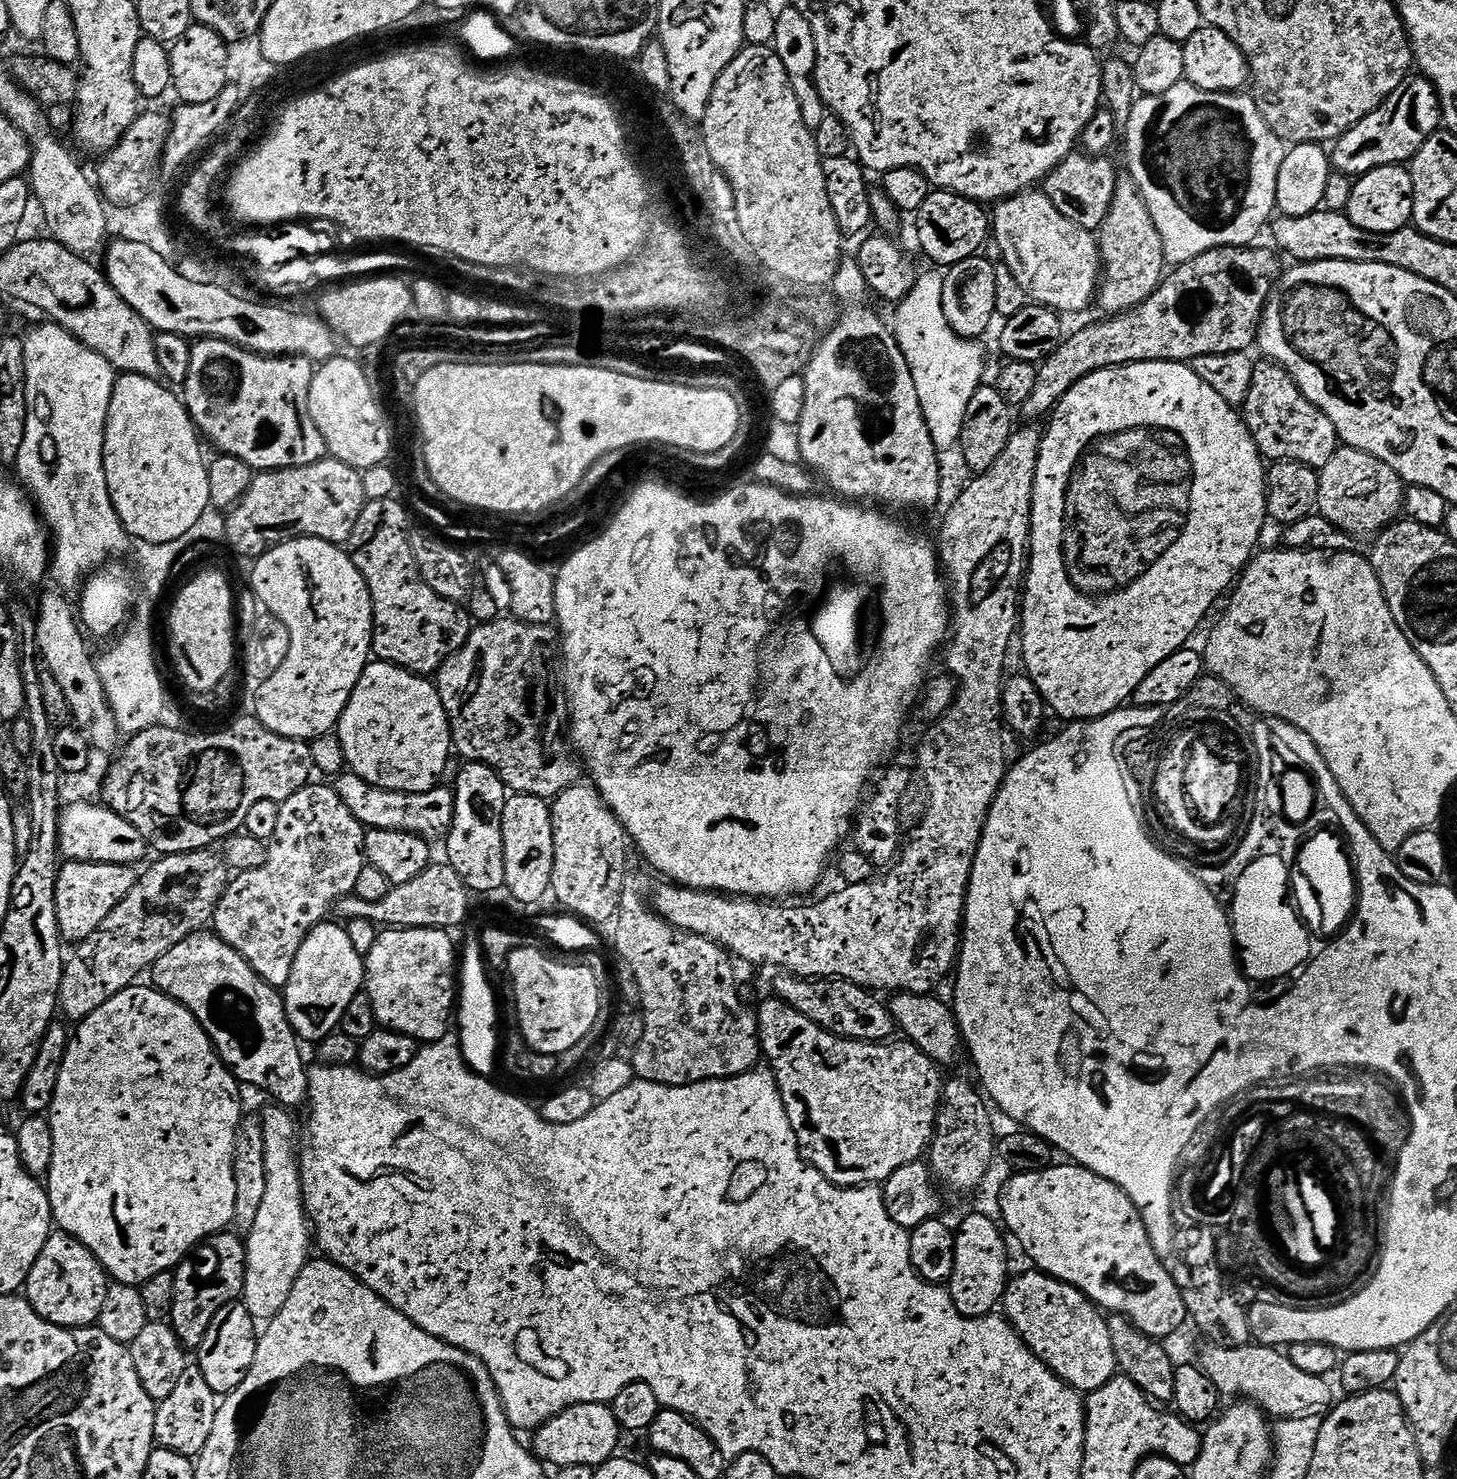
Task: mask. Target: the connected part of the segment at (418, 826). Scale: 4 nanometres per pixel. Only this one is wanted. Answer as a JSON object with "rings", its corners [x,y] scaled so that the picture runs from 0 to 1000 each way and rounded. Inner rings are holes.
{"rings":[[[237,521],[230,525],[229,532],[237,548],[240,548],[240,550],[243,550],[243,553],[246,553],[251,561],[276,561],[283,563],[286,565],[297,567],[301,563],[302,565],[307,563],[310,558],[313,540],[310,532],[300,531],[294,535],[268,535],[260,533],[259,530],[251,529],[241,521]]]}

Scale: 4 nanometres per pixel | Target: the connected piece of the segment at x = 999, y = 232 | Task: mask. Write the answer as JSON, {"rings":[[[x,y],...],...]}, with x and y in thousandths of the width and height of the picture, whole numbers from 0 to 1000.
{"rings":[[[715,128],[700,130],[693,135],[687,135],[683,139],[682,143],[679,146],[679,157],[682,165],[684,162],[686,167],[686,175],[695,183],[696,188],[701,191],[701,196],[704,196],[706,204],[723,208],[728,212],[744,211],[751,206],[756,189],[756,179],[753,160],[747,155],[732,147],[732,145],[729,145]]]}

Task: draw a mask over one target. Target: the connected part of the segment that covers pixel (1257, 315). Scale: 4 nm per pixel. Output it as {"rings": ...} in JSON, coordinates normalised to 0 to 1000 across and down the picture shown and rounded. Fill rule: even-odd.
{"rings":[[[854,166],[852,168],[834,168],[828,172],[825,172],[822,174],[819,174],[813,178],[808,178],[800,186],[795,193],[792,196],[792,199],[789,199],[789,201],[787,201],[787,204],[784,204],[781,207],[778,207],[774,211],[761,213],[760,216],[755,216],[753,219],[747,219],[745,222],[741,222],[739,225],[734,227],[732,229],[728,231],[728,233],[723,237],[721,240],[716,243],[712,248],[712,258],[710,258],[710,264],[707,268],[704,269],[703,273],[699,274],[699,279],[704,281],[704,285],[714,285],[720,281],[727,273],[728,270],[732,266],[738,261],[743,256],[745,256],[748,253],[751,253],[754,250],[759,250],[760,249],[769,249],[771,246],[780,246],[781,245],[792,245],[793,243],[806,243],[808,245],[817,245],[824,241],[828,239],[844,239],[845,238],[857,238],[857,236],[863,232],[863,222],[865,216],[868,215],[868,210],[870,208],[870,204],[874,199],[874,195],[876,194],[877,190],[880,186],[880,181],[879,181],[879,174],[876,172],[872,167],[862,168],[863,166]]]}

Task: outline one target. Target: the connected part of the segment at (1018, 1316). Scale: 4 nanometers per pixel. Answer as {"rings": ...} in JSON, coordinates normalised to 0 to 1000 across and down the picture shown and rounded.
{"rings":[[[713,859],[708,859],[698,865],[697,863],[693,865],[692,872],[689,873],[688,880],[688,889],[703,906],[704,910],[731,936],[734,936],[742,943],[758,939],[759,934],[762,934],[767,929],[765,907],[762,905],[762,897],[758,888],[736,868],[724,865]]]}

